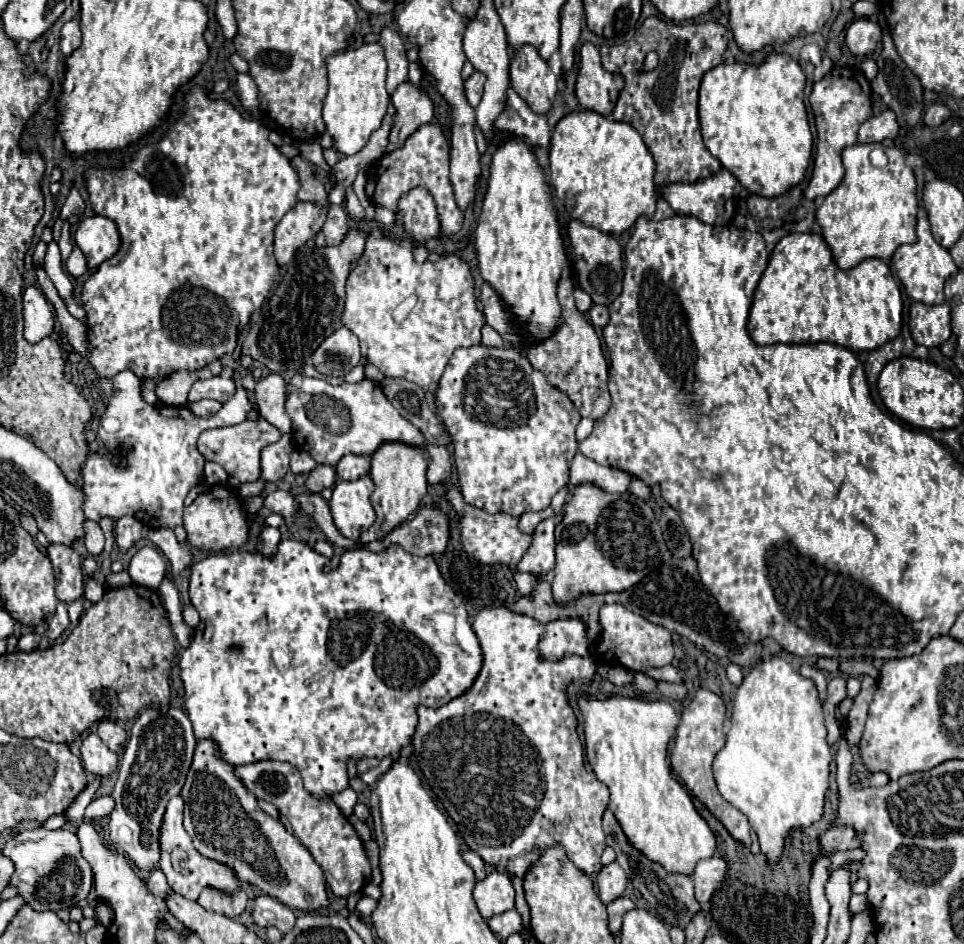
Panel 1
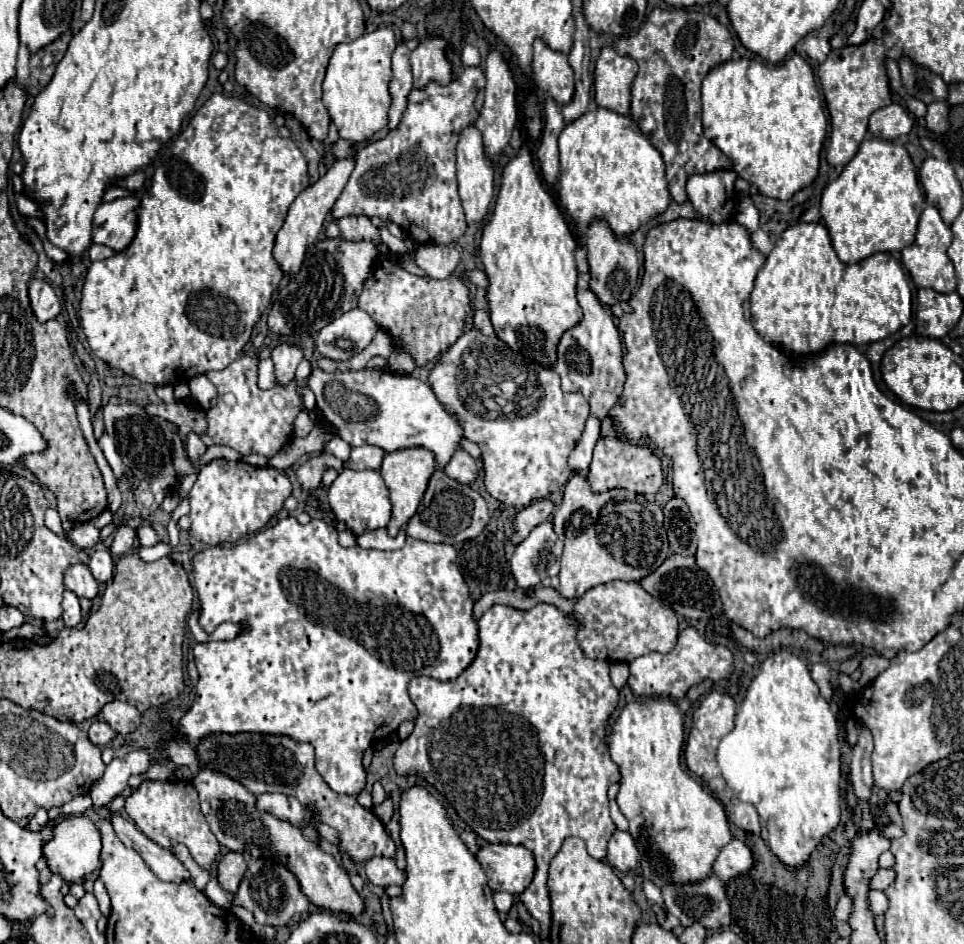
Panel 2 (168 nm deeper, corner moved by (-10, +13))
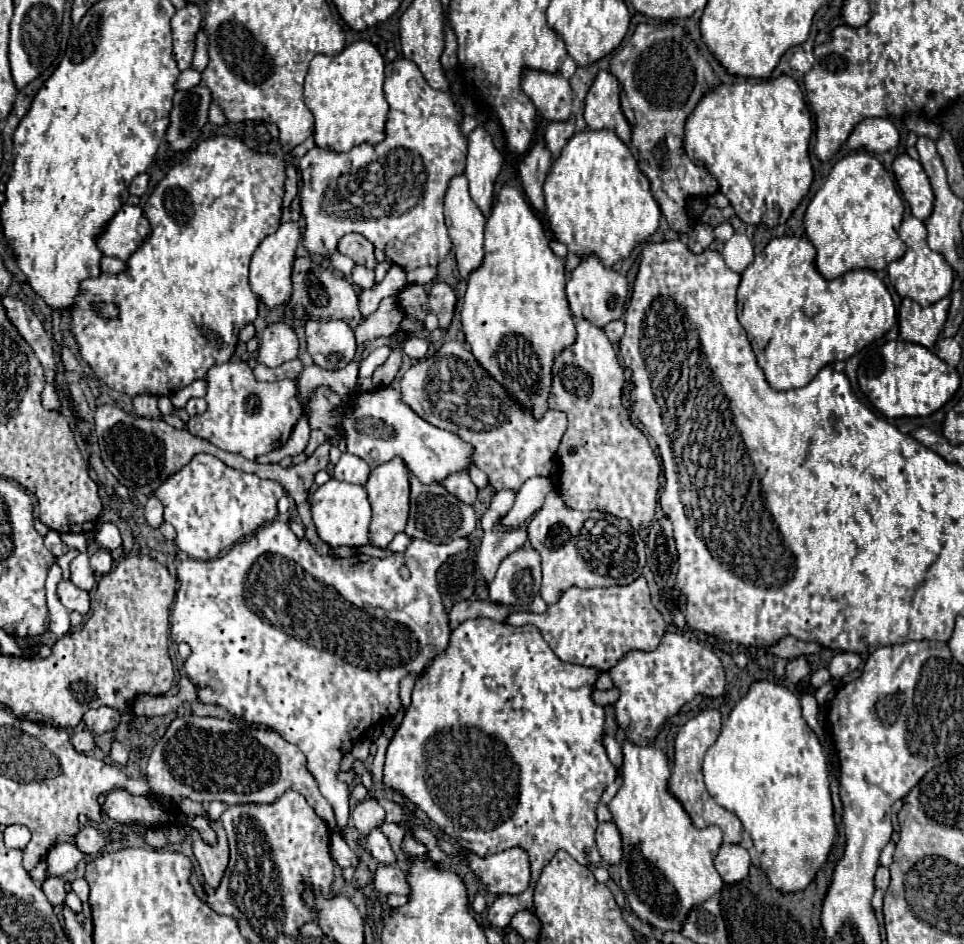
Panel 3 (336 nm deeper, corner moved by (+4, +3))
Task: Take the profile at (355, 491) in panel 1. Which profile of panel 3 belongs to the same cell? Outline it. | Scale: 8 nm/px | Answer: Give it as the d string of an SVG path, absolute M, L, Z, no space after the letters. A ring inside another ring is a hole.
M331 477L321 485L311 497L311 515L319 537L329 547L363 547L369 545L369 523L371 523L371 505L363 485L353 485Z

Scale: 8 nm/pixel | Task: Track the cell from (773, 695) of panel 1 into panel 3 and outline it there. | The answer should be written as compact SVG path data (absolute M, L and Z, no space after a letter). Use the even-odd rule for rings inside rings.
M773 681L751 683L745 697L733 707L719 739L707 749L703 759L703 775L709 795L721 807L735 813L741 819L743 829L751 835L759 865L771 885L785 893L805 889L831 851L835 839L835 819L829 791L827 757L819 737L801 715L799 697Z

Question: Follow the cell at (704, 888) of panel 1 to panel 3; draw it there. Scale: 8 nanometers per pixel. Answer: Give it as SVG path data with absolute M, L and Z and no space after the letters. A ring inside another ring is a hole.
M723 843L719 853L715 855L715 869L725 883L739 883L747 877L751 857L741 845Z

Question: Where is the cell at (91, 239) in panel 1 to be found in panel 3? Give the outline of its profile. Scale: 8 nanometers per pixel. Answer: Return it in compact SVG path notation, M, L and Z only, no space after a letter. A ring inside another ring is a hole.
M123 205L103 227L97 247L103 255L125 261L149 235L149 223L139 205Z

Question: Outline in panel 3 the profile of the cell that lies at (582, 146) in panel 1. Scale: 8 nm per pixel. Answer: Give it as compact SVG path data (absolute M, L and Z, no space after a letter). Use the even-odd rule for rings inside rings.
M611 129L575 133L563 147L561 155L553 159L547 179L543 183L543 193L549 229L553 237L565 243L569 251L577 255L595 253L607 267L611 267L617 259L627 257L637 243L645 241L659 227L661 211L649 189L649 181L639 171L631 149Z

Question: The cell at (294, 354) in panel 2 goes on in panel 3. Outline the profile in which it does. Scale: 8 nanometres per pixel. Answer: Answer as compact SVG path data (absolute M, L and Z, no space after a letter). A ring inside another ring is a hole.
M273 323L269 325L261 339L259 339L259 351L257 351L257 363L263 363L271 369L291 361L297 357L297 335L287 323Z

